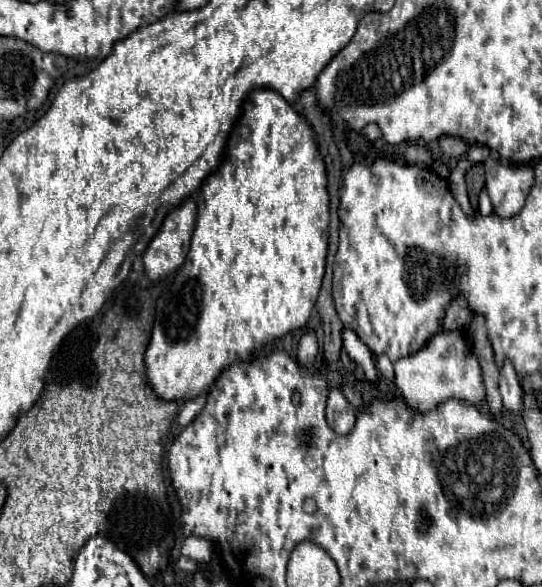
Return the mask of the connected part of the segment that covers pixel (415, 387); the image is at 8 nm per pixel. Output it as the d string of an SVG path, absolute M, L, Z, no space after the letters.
M439 329L439 333L435 333L429 343L415 355L395 361L395 385L401 389L401 395L407 405L419 413L427 413L439 403L453 397L477 407L481 407L481 403L485 401L479 361L459 331L447 333Z

